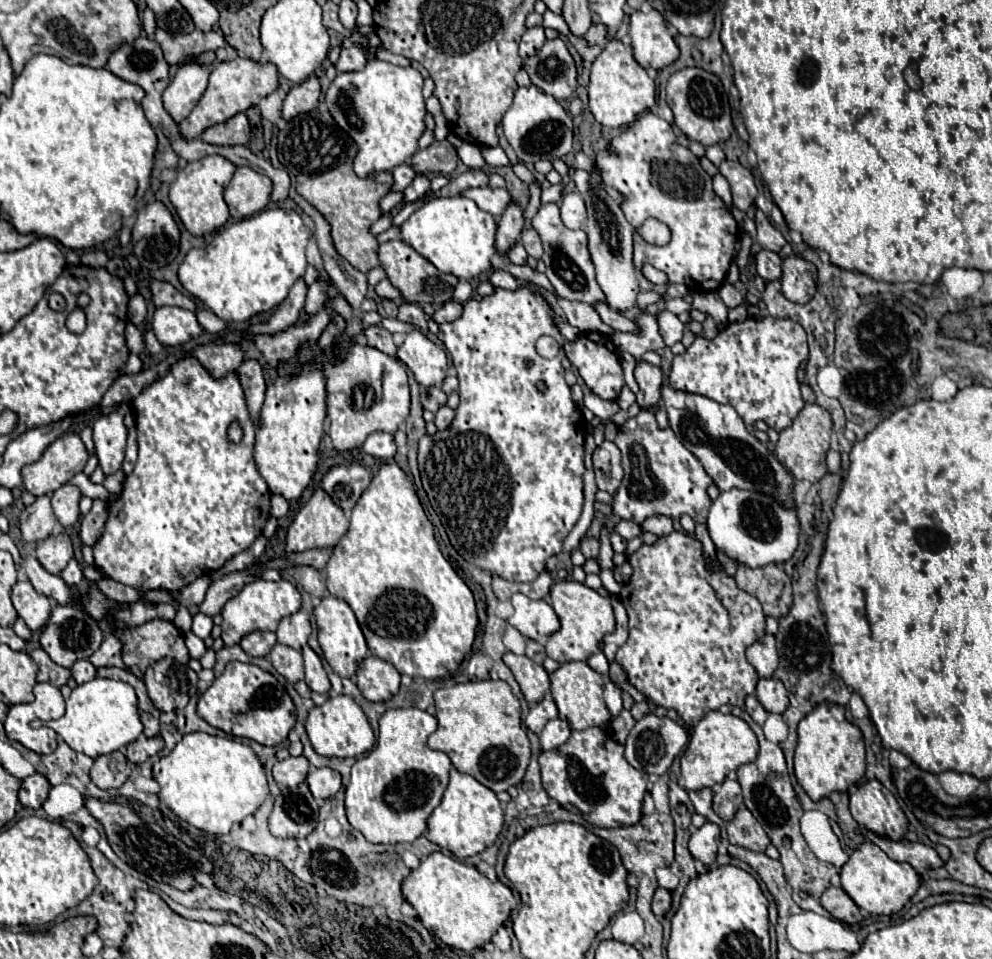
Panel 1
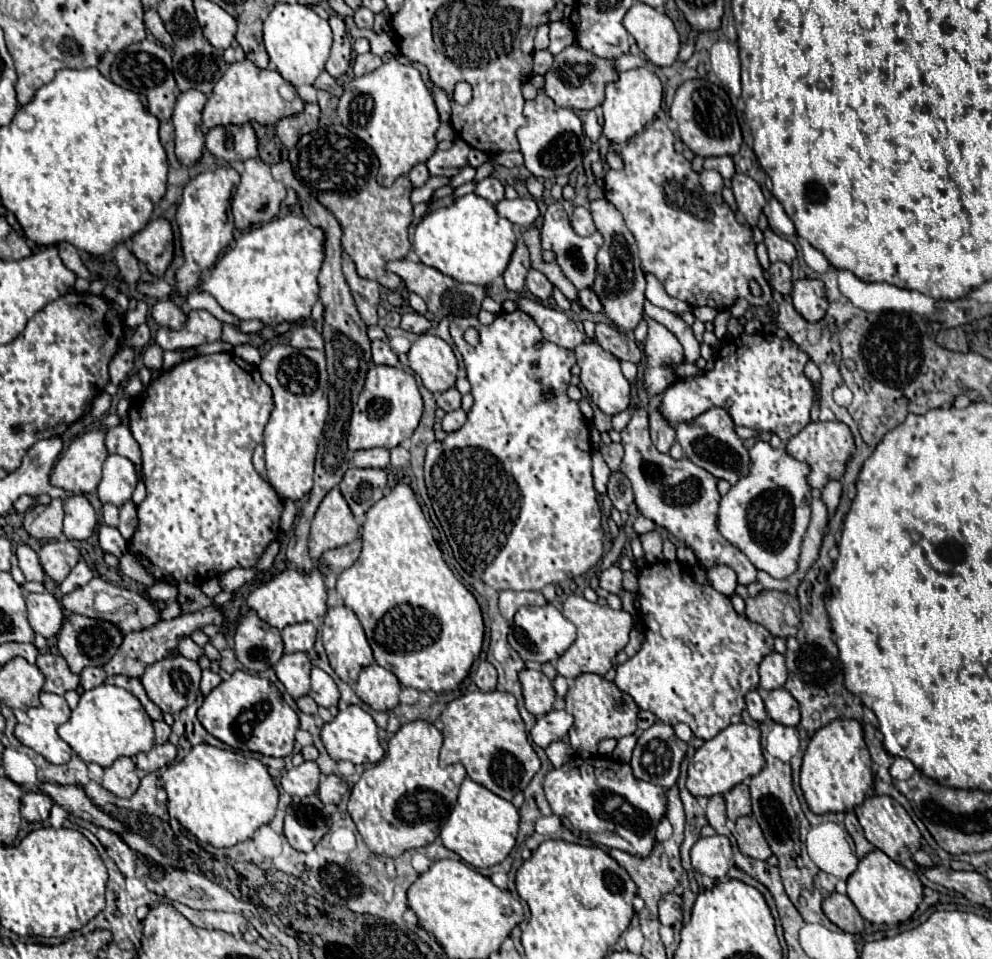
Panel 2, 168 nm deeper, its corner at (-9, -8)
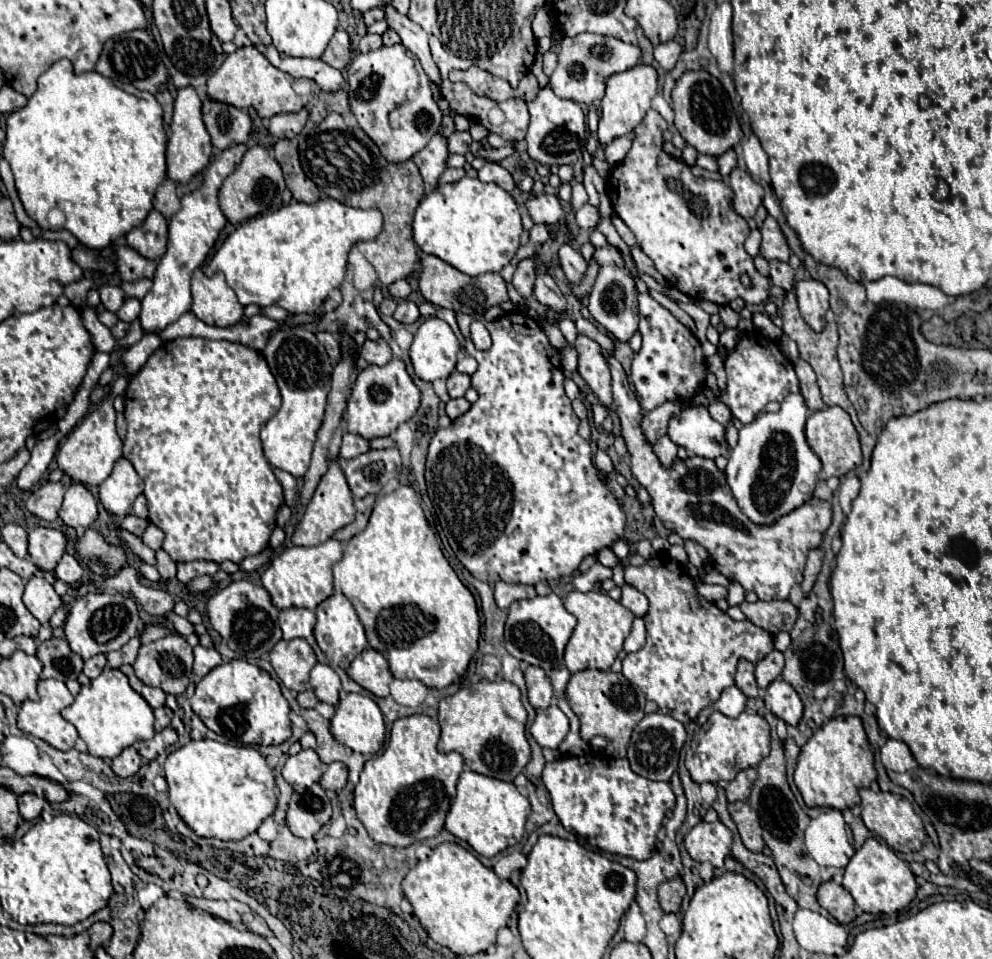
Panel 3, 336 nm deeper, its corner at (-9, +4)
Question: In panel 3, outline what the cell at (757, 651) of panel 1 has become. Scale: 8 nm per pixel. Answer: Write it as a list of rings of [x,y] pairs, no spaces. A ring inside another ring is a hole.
[[[773,650],[761,662],[757,662],[755,678],[757,678],[759,690],[763,692],[777,676],[781,676],[781,672],[783,672],[783,654],[777,652],[777,650]]]

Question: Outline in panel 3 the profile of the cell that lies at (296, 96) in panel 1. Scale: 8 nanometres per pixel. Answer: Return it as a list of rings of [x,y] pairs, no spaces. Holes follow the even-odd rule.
[[[299,110],[295,114],[277,114],[269,118],[269,134],[275,138],[293,138],[295,134],[301,132],[301,128],[307,122],[307,110]]]

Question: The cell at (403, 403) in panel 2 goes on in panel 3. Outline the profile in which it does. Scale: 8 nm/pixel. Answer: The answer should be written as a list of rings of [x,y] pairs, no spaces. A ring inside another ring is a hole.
[[[391,360],[385,366],[367,366],[355,380],[353,390],[347,398],[347,410],[345,410],[345,422],[347,430],[351,434],[363,436],[365,440],[371,438],[381,438],[381,436],[391,436],[401,422],[407,422],[419,408],[419,388],[413,384],[411,376],[405,370],[405,364],[401,360]]]

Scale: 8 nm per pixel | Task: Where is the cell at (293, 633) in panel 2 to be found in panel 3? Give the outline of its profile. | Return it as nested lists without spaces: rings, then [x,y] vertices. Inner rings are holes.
[[[285,608],[279,614],[279,624],[285,640],[309,638],[315,626],[315,612],[309,608]]]

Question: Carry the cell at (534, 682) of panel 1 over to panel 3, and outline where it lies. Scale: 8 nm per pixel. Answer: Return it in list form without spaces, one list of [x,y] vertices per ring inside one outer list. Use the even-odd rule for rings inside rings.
[[[527,666],[525,670],[525,680],[527,680],[527,692],[529,692],[529,702],[535,710],[539,708],[549,708],[551,698],[553,698],[553,686],[545,670],[537,666]]]

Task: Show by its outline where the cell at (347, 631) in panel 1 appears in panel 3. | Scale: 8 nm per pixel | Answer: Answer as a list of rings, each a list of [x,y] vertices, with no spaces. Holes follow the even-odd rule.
[[[333,594],[329,596],[327,600],[323,600],[317,610],[315,610],[315,616],[317,616],[317,622],[315,622],[315,628],[313,628],[313,634],[317,638],[317,644],[319,648],[323,650],[323,654],[327,656],[329,660],[329,666],[339,666],[339,668],[347,668],[353,658],[357,654],[361,654],[365,648],[367,648],[367,638],[365,638],[365,630],[363,630],[363,624],[353,608],[353,604],[343,596],[343,594]]]

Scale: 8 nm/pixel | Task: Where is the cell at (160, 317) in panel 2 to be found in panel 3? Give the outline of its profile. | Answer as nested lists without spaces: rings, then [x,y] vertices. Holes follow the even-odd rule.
[[[235,144],[235,146],[227,148],[227,150],[223,150],[211,162],[203,186],[199,190],[195,190],[195,192],[181,198],[181,210],[169,222],[167,252],[159,258],[157,268],[155,268],[155,276],[151,280],[153,286],[149,288],[145,298],[141,300],[139,320],[141,320],[141,328],[143,328],[145,334],[147,332],[161,332],[169,324],[179,320],[179,316],[189,312],[189,308],[191,308],[191,276],[193,276],[193,270],[199,268],[205,262],[209,250],[213,248],[213,244],[215,244],[215,240],[219,236],[219,232],[227,224],[227,218],[223,216],[223,212],[221,212],[221,208],[217,204],[217,192],[219,192],[223,180],[239,166],[245,150],[247,150],[245,144]]]

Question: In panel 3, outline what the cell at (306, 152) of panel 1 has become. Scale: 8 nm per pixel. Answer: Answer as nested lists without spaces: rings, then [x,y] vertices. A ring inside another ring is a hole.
[[[329,114],[321,124],[313,126],[305,138],[299,140],[299,158],[301,158],[303,172],[307,172],[307,176],[317,184],[317,188],[321,190],[323,196],[335,198],[335,200],[339,200],[347,206],[353,206],[353,208],[379,208],[383,212],[383,230],[381,230],[381,234],[375,240],[359,242],[357,248],[367,258],[367,262],[375,268],[377,278],[385,286],[389,286],[397,280],[409,278],[413,274],[413,266],[421,260],[419,254],[417,254],[417,246],[413,242],[411,222],[413,222],[415,208],[419,206],[421,198],[425,196],[423,180],[421,180],[419,168],[415,166],[415,162],[413,160],[405,160],[401,164],[387,162],[383,158],[383,154],[379,152],[377,144],[363,132],[363,128],[359,128],[357,124],[353,124],[353,126],[345,124],[345,120],[339,114]]]

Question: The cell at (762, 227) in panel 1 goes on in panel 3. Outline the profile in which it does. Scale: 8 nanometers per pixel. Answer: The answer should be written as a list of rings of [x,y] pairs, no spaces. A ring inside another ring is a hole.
[[[767,216],[767,218],[763,220],[763,224],[761,224],[759,230],[761,230],[761,236],[763,236],[759,254],[761,254],[765,260],[773,260],[773,258],[775,258],[775,260],[787,262],[791,250],[789,250],[787,242],[785,242],[785,238],[783,238],[783,234],[781,234],[781,228],[779,228],[779,224],[775,222],[775,218]]]

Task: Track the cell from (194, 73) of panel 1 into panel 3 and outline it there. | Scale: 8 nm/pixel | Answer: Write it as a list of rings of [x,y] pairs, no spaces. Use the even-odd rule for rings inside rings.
[[[181,88],[175,98],[175,114],[171,124],[171,136],[167,144],[167,178],[175,184],[187,184],[193,176],[197,176],[211,160],[211,138],[201,120],[201,98],[195,88]]]

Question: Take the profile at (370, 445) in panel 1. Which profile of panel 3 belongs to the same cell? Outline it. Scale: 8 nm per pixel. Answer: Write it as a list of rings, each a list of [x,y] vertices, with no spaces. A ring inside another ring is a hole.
[[[349,432],[343,434],[343,442],[341,442],[341,448],[339,448],[341,458],[351,460],[351,458],[357,458],[359,454],[365,454],[367,450],[369,450],[369,442],[365,438],[349,434]]]

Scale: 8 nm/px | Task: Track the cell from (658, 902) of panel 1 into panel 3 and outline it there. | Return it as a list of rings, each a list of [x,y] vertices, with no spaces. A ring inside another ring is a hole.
[[[679,876],[659,884],[659,902],[661,902],[661,908],[665,912],[679,914],[683,896],[685,896],[685,884],[683,884],[683,880]]]

